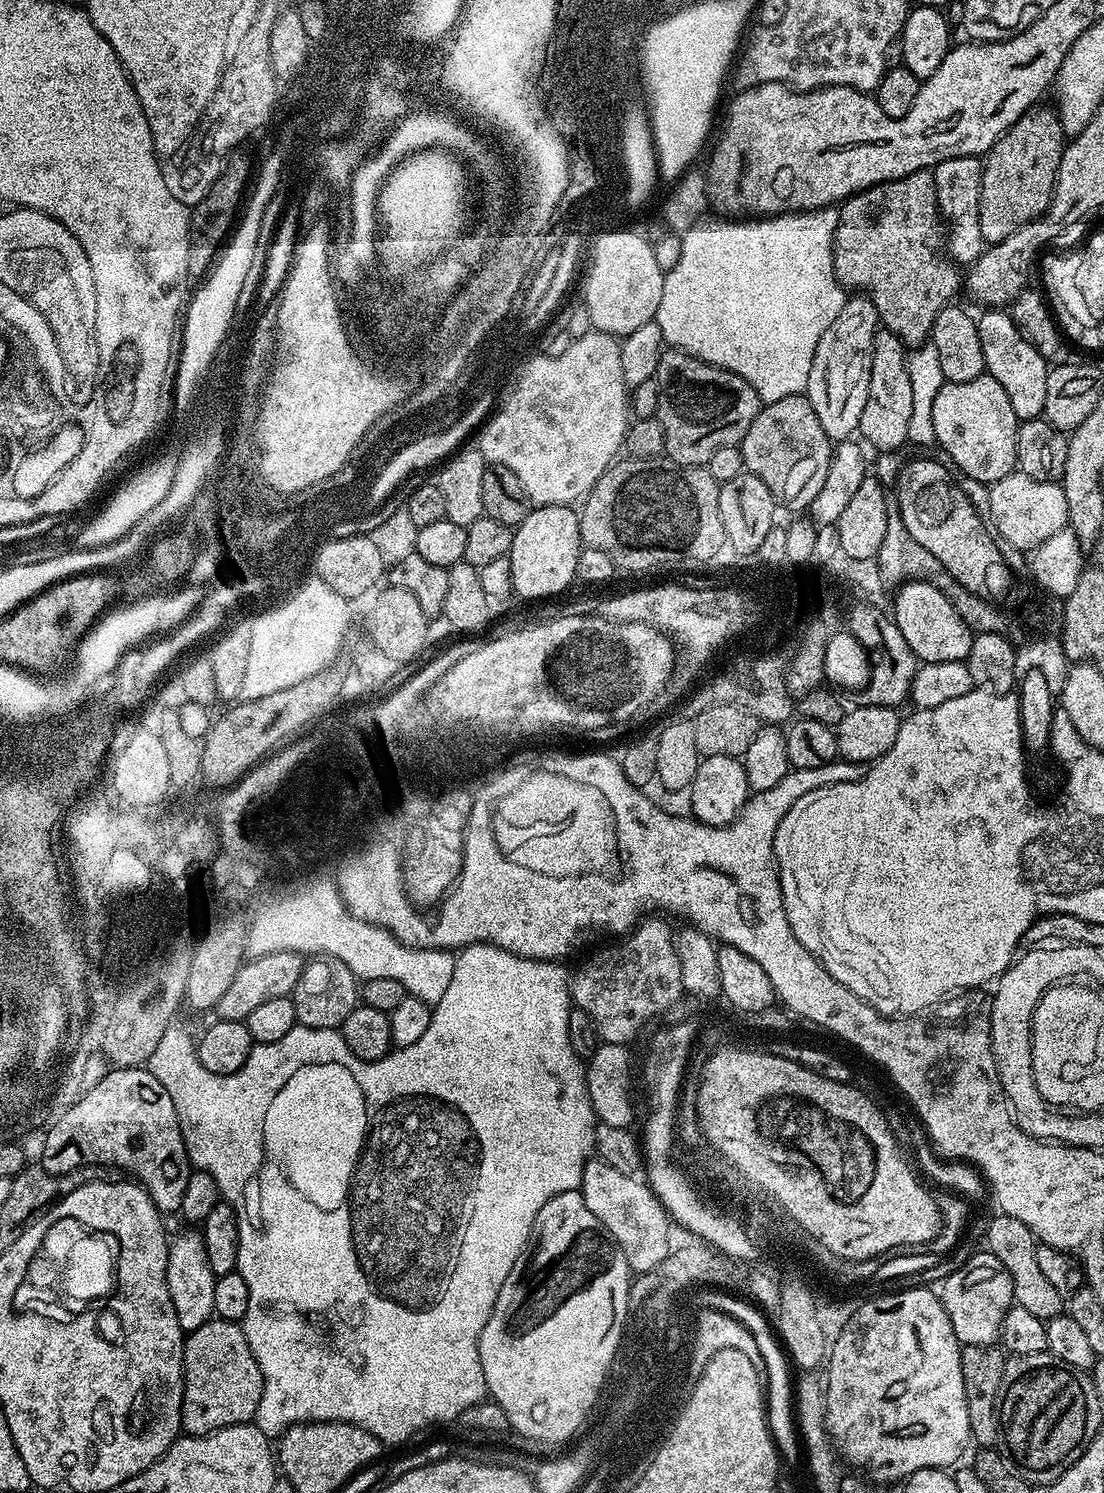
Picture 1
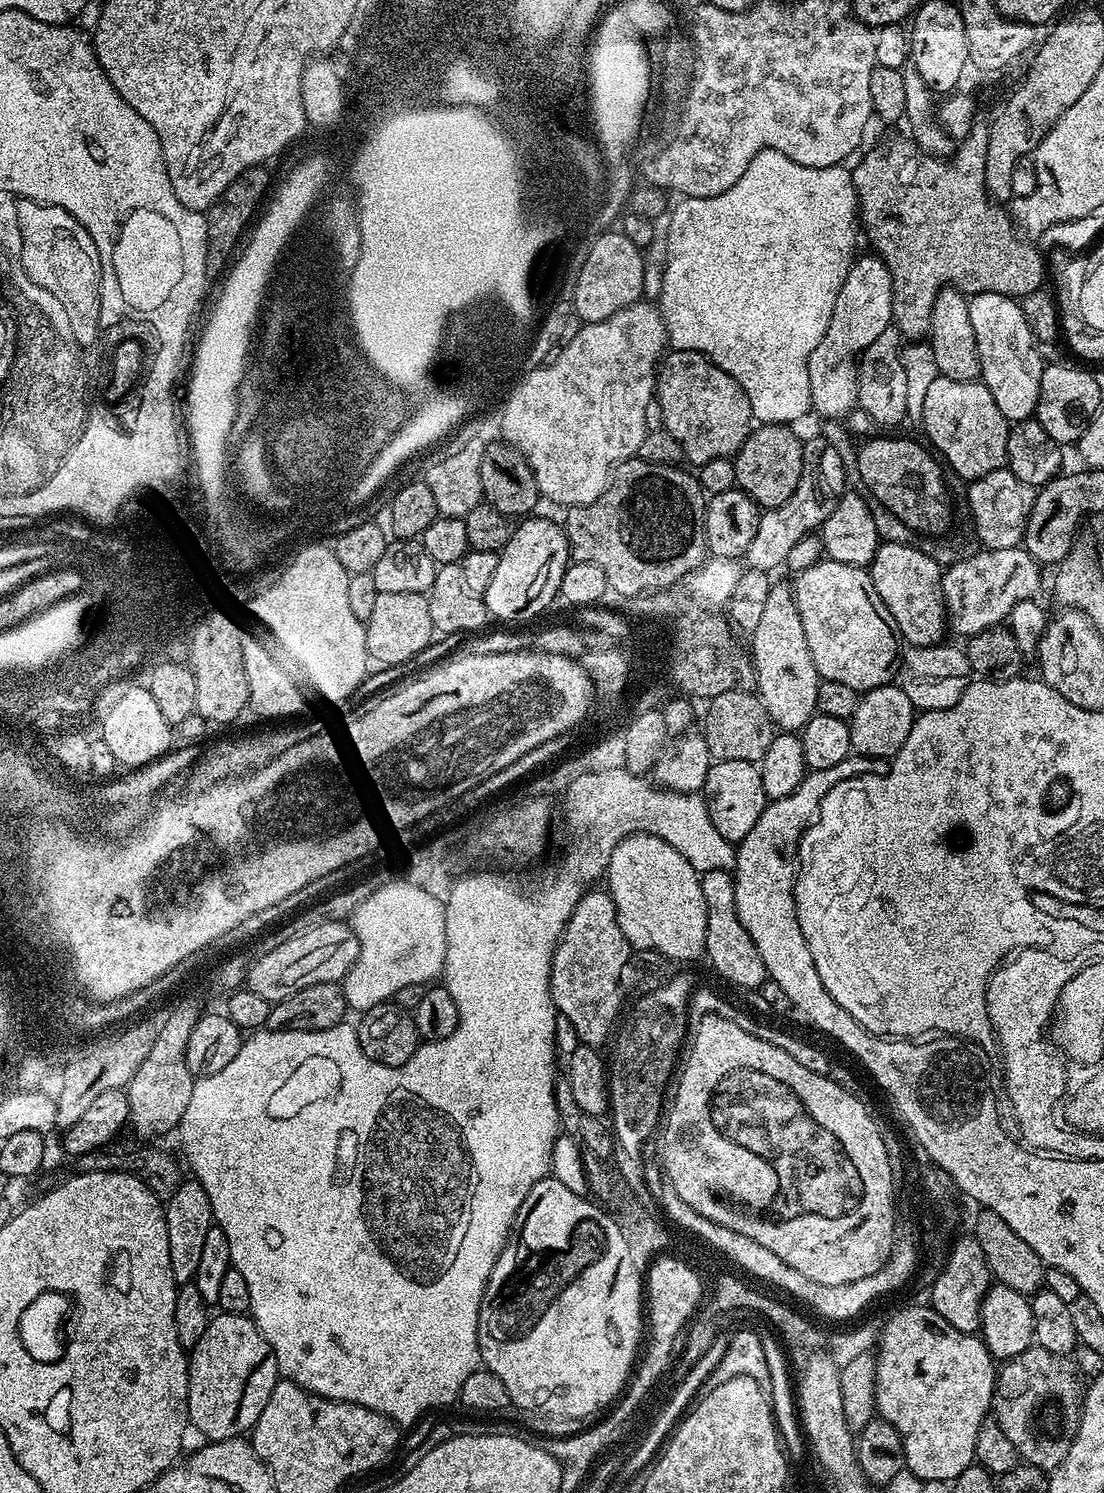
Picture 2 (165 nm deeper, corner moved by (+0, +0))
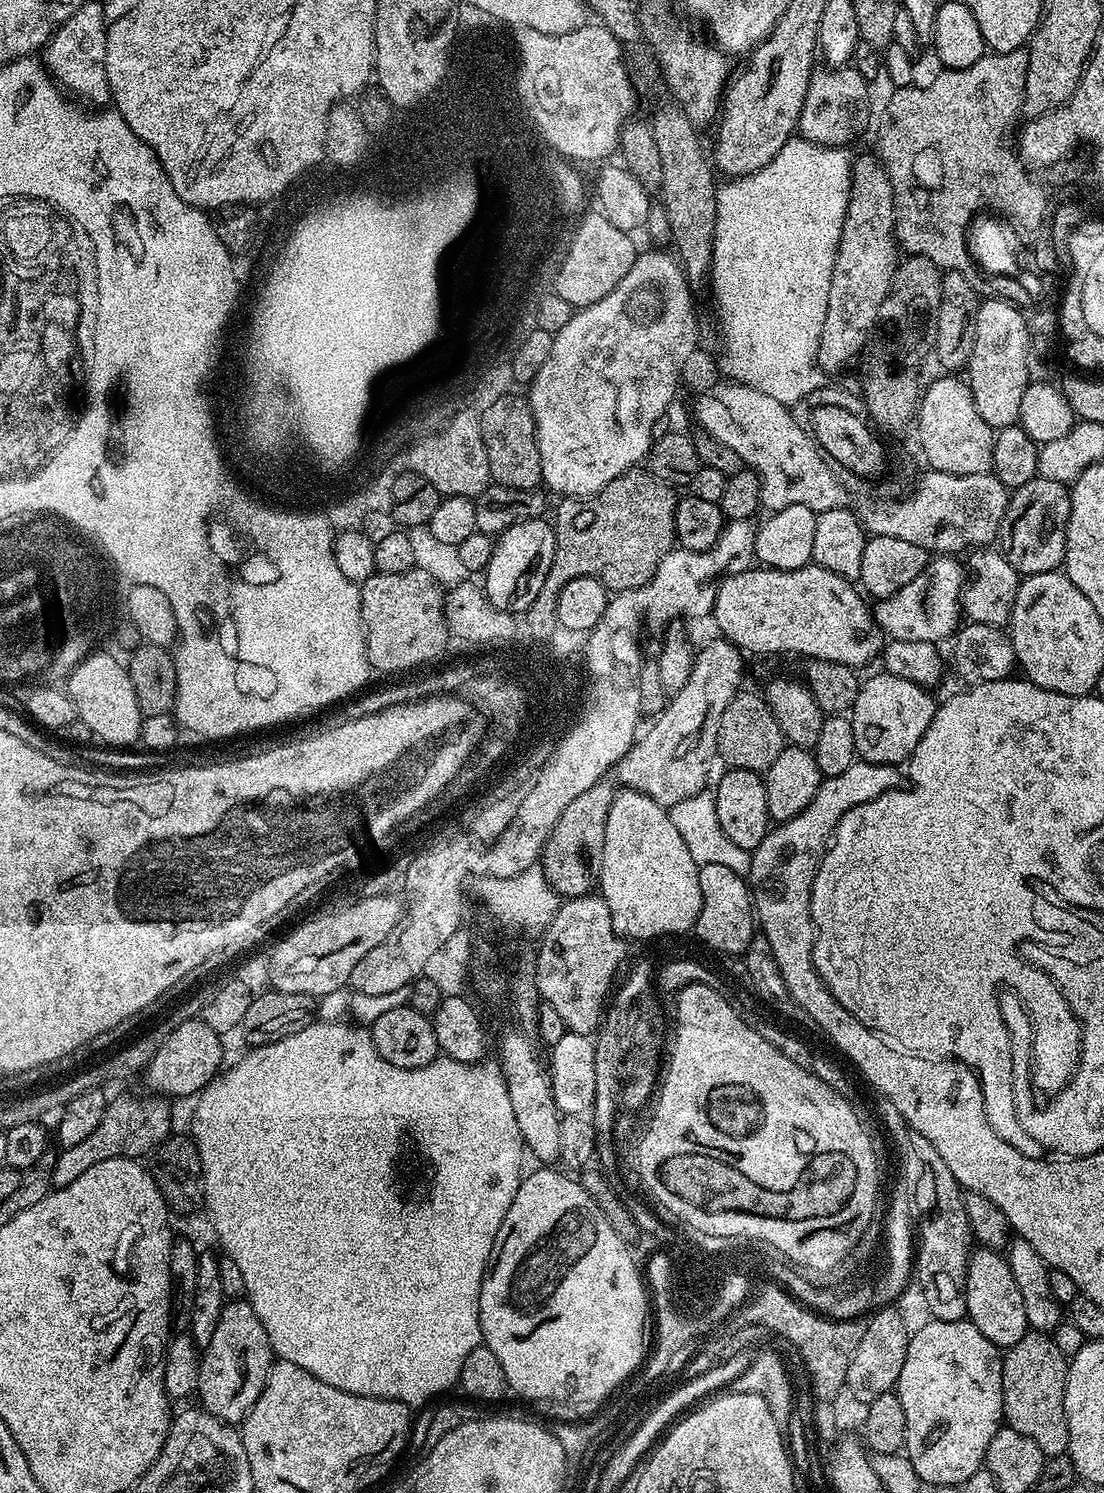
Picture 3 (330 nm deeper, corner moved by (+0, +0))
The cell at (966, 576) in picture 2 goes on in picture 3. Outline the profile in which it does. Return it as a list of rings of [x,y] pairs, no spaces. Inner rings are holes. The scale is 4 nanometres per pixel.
[[[948,554],[933,557],[913,581],[894,594],[881,597],[873,605],[873,616],[881,633],[896,641],[947,641],[959,627],[962,618],[965,567]]]

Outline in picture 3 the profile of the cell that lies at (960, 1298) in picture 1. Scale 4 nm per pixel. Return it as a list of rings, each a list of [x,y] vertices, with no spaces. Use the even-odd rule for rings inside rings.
[[[912,1132],[910,1145],[914,1146],[922,1164],[922,1174],[918,1174],[918,1186],[915,1188],[916,1211],[920,1214],[928,1212],[919,1217],[915,1229],[914,1280],[926,1294],[927,1305],[935,1319],[963,1320],[968,1315],[964,1283],[970,1249],[974,1244],[964,1209],[964,1192],[954,1174],[950,1174],[950,1166],[942,1162],[942,1154],[938,1154],[938,1150],[934,1150],[922,1134]]]

